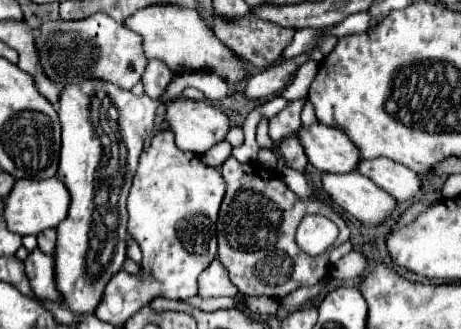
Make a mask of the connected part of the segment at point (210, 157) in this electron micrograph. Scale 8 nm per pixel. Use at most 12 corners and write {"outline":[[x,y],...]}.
{"outline":[[228,141],[216,143],[200,159],[206,165],[220,167],[230,157]]}

